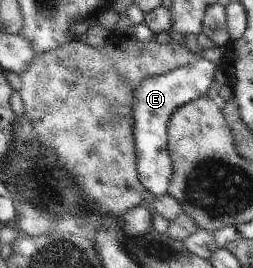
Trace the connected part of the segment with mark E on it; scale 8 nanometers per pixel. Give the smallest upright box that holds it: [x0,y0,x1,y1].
[133,59,217,196]

